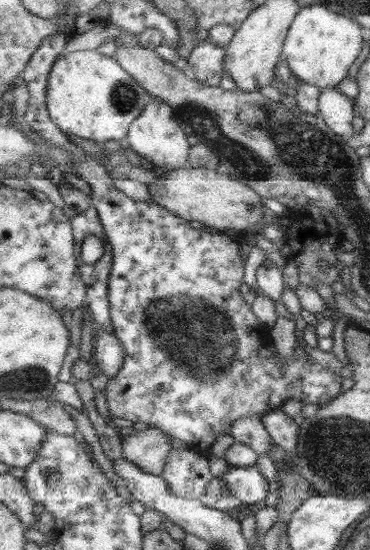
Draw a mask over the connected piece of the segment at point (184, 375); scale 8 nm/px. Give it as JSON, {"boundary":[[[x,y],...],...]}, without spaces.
{"boundary":[[[55,30],[49,38],[45,38],[41,47],[33,54],[31,61],[27,64],[22,74],[25,80],[27,80],[27,85],[30,89],[30,100],[22,125],[36,138],[44,140],[45,143],[49,142],[49,144],[53,144],[53,146],[61,146],[61,148],[65,148],[65,150],[71,154],[71,160],[73,160],[73,166],[75,166],[74,173],[79,174],[79,176],[85,179],[93,188],[91,195],[93,202],[92,207],[98,211],[98,215],[102,220],[107,239],[106,246],[114,253],[114,266],[111,269],[110,275],[111,320],[114,325],[114,335],[117,335],[117,338],[121,340],[123,347],[125,347],[125,363],[121,366],[121,370],[119,370],[106,385],[105,393],[109,412],[113,414],[114,417],[132,422],[141,421],[142,423],[148,424],[150,427],[163,429],[167,435],[180,439],[194,452],[203,454],[205,451],[210,451],[213,443],[215,443],[223,433],[231,435],[231,433],[233,433],[235,421],[241,421],[243,417],[257,417],[257,419],[262,420],[267,413],[271,413],[271,411],[275,411],[275,409],[281,409],[289,399],[297,399],[297,401],[300,401],[302,404],[307,403],[307,405],[317,404],[322,406],[331,401],[331,399],[335,399],[335,397],[341,395],[343,393],[343,377],[337,375],[337,373],[333,371],[329,371],[329,369],[323,367],[321,363],[317,363],[301,346],[297,346],[297,350],[295,350],[295,354],[293,354],[293,358],[291,358],[289,362],[285,362],[285,360],[281,358],[281,352],[279,352],[277,346],[273,344],[272,329],[269,329],[265,323],[261,323],[261,321],[257,319],[257,315],[253,313],[253,307],[251,307],[251,305],[247,303],[247,299],[243,299],[243,295],[241,295],[241,285],[243,285],[246,261],[241,254],[241,248],[243,248],[241,241],[233,241],[231,237],[221,234],[220,231],[214,231],[206,227],[193,229],[193,227],[189,225],[187,219],[176,216],[173,211],[163,206],[159,206],[151,201],[137,201],[132,199],[114,185],[116,175],[110,173],[103,165],[100,165],[91,155],[85,154],[85,151],[83,151],[81,147],[75,145],[69,137],[67,137],[67,134],[59,128],[57,123],[51,119],[47,105],[49,74],[55,62],[59,59],[59,56],[61,56],[61,53],[67,49],[69,37],[73,37],[73,35],[74,33],[71,30]]]}

